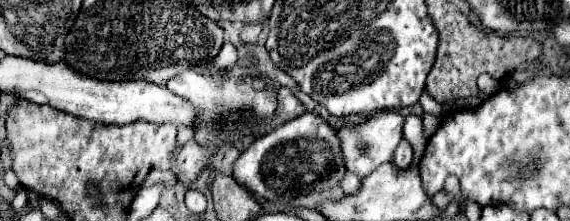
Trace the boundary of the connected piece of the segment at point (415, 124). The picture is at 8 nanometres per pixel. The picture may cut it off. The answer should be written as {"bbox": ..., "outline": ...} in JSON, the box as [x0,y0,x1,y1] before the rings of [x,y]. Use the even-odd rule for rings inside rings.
{"bbox":[403,115,425,165],"outline":[[[409,115],[405,119],[405,127],[403,127],[403,137],[409,139],[415,147],[415,159],[413,159],[413,165],[419,161],[419,157],[423,155],[423,149],[425,149],[425,137],[423,137],[423,125],[421,125],[421,117],[415,117],[415,115]]]}

